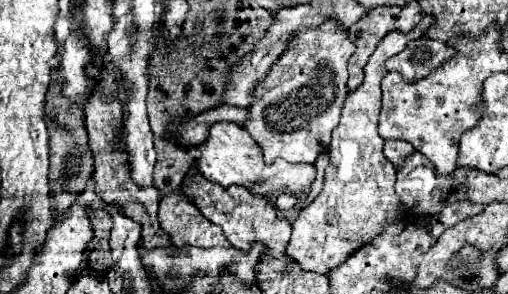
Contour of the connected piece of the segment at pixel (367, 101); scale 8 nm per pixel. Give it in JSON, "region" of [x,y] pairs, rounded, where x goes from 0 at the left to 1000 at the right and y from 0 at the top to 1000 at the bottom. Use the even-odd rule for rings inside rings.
{"region":[[[835,54],[807,116],[783,102],[764,109],[717,231],[717,279],[701,306],[685,313],[669,422],[654,449],[646,510],[650,558],[638,592],[634,653],[602,714],[591,721],[575,762],[575,810],[559,850],[559,864],[579,878],[598,925],[642,939],[685,871],[752,796],[764,762],[780,762],[787,741],[795,748],[799,721],[776,653],[780,578],[752,524],[756,476],[748,476],[748,456],[740,449],[740,395],[748,388],[748,272],[760,259],[756,211],[768,190],[791,177],[807,129],[831,129],[835,102],[843,102],[850,75],[854,54]]]}

